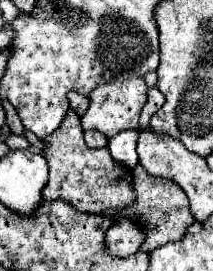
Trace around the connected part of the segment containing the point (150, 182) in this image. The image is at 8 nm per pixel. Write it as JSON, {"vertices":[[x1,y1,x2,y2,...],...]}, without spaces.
{"vertices":[[136,165,134,167,134,189,136,189,136,205,116,211,116,215,112,219,122,217,122,215,136,217,142,231,146,233,146,239,142,243,144,251,152,251,160,245,166,245,166,243,176,241,186,235,186,227,194,219,188,209,188,197,184,197,184,191,174,181,164,179,164,177,154,177,154,175,146,173,146,169,142,165]]}

